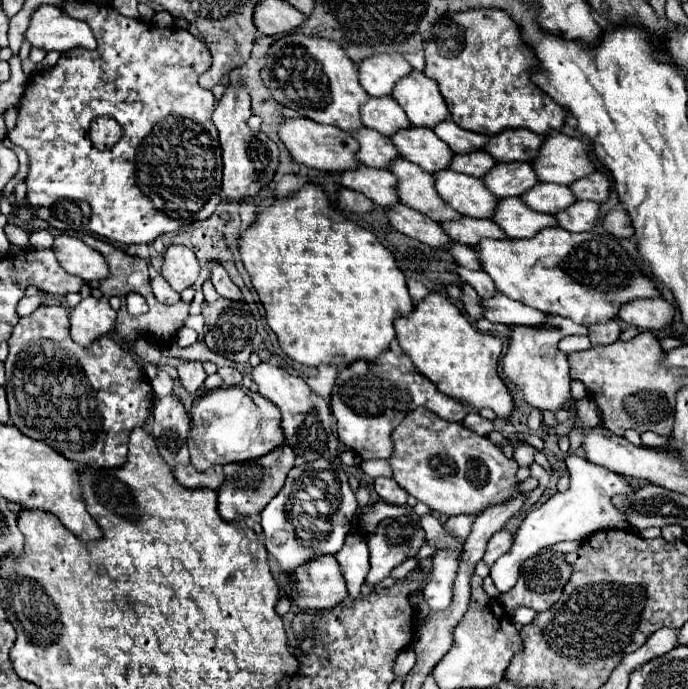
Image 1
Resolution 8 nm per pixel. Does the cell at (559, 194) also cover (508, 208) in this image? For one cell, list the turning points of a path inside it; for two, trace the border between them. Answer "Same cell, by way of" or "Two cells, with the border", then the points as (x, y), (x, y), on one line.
Two cells, with the border (521, 198), (525, 202), (525, 205), (527, 205), (527, 207), (530, 207), (535, 211), (540, 211), (541, 213), (550, 213), (551, 215), (555, 216)

